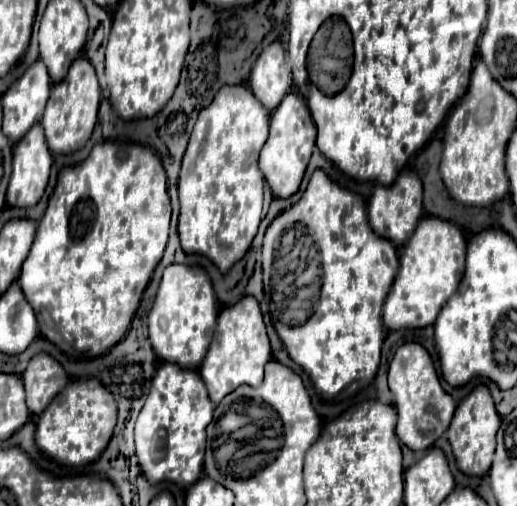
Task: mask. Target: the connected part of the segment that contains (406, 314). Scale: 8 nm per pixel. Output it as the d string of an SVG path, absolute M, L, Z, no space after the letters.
M438 217L420 219L420 227L408 239L408 247L400 249L400 271L382 309L386 329L398 331L432 325L464 275L464 259L466 241L454 223Z

